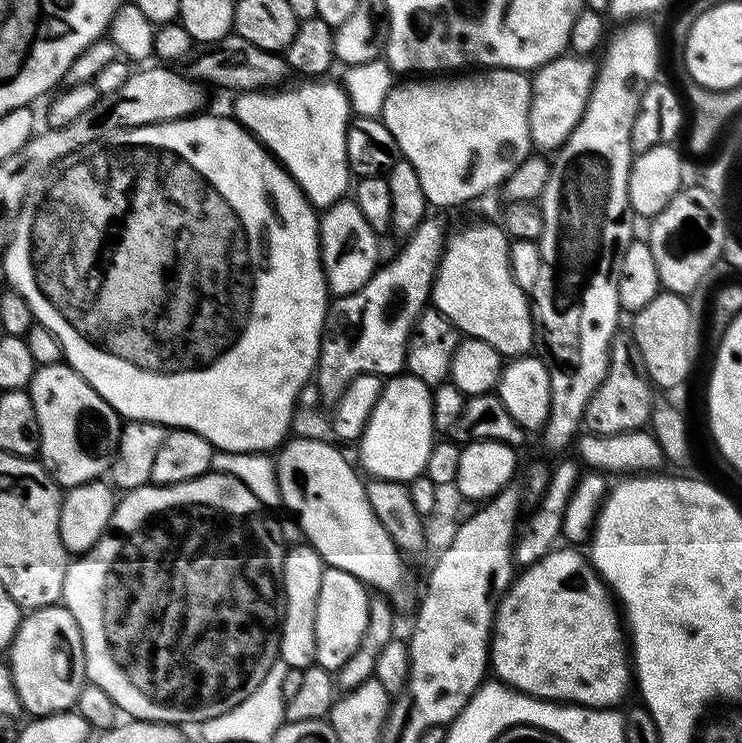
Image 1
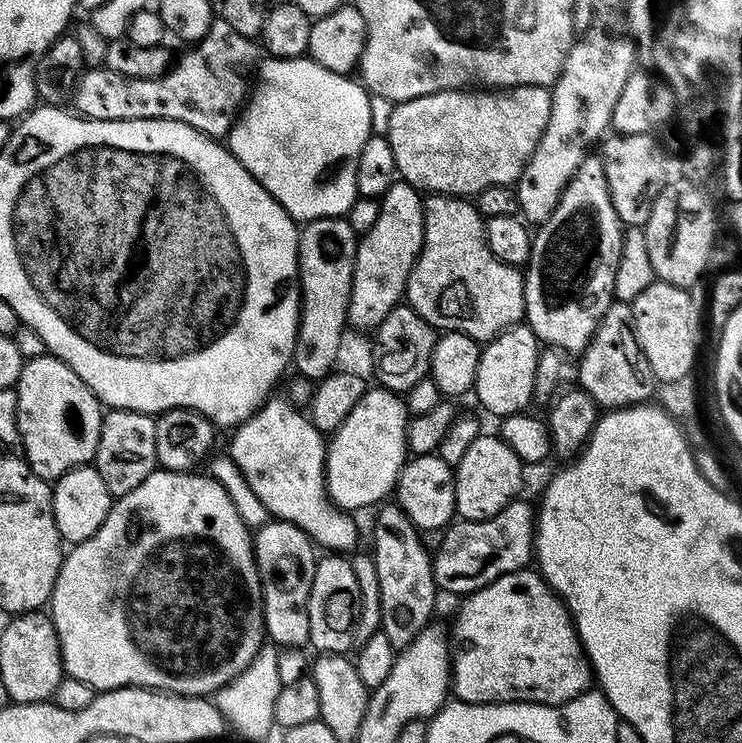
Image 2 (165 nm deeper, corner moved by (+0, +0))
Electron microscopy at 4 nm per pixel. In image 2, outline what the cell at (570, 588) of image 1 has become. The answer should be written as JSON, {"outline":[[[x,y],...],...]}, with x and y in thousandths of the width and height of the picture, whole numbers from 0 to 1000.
{"outline":[[[702,767],[689,770],[666,783],[660,783],[654,791],[647,791],[643,797],[627,801],[620,813],[620,820],[615,824],[615,830],[606,840],[606,882],[609,886],[609,919],[606,922],[612,937],[620,942],[627,942],[631,948],[761,948],[764,942],[779,939],[787,931],[799,925],[801,911],[798,896],[787,882],[787,871],[782,867],[776,856],[776,845],[771,841],[771,829],[765,825],[760,809],[744,795],[733,782],[733,777],[722,767]]]}

